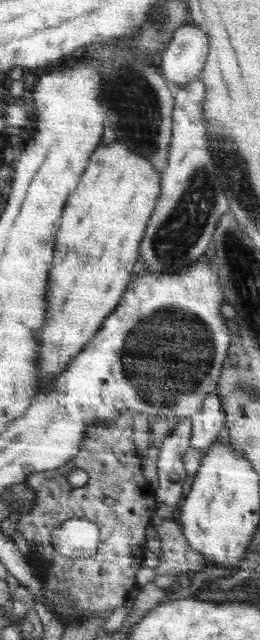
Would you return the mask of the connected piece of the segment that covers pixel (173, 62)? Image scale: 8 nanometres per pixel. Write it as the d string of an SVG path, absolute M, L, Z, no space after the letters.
M195 24L177 30L169 50L159 58L159 70L173 88L173 92L189 88L191 82L199 80L209 58L207 34Z

